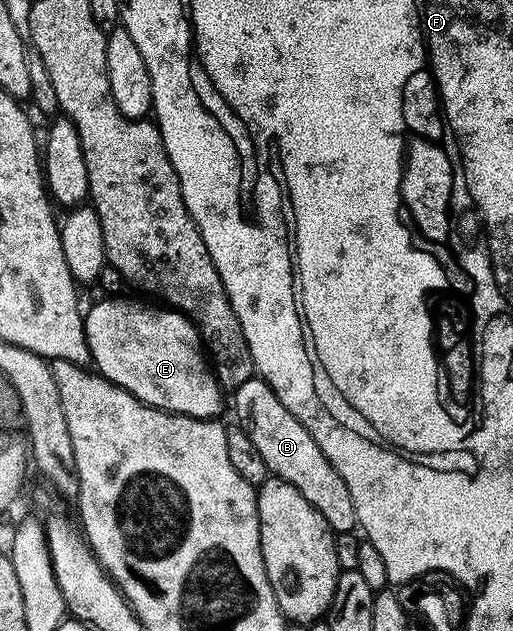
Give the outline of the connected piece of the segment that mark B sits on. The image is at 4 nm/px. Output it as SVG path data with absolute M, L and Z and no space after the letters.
M258 375L249 378L233 392L237 425L247 433L254 447L261 453L268 470L278 480L287 481L325 519L325 523L336 534L356 532L359 520L353 507L353 495L341 475L329 463L329 459L317 447L313 435L277 399L274 391Z

